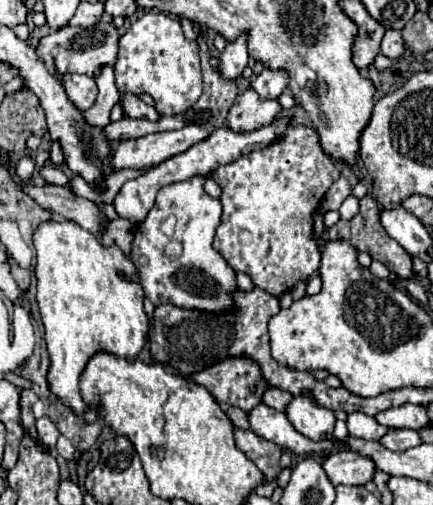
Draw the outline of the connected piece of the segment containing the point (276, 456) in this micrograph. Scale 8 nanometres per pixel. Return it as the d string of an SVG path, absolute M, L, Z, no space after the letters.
M234 428L234 440L236 440L236 446L264 474L266 482L276 480L276 476L282 472L282 468L280 468L282 448L280 446L274 446L272 442L258 438L252 430L242 430L242 428Z

